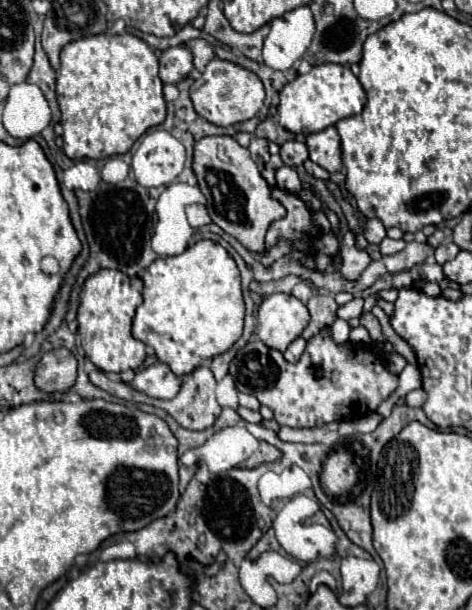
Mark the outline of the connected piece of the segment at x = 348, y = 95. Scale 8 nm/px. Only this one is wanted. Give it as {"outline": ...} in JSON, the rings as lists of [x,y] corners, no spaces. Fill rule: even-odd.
{"outline":[[[321,63],[315,65],[307,75],[297,75],[291,83],[283,87],[283,91],[279,93],[279,107],[277,107],[279,125],[295,135],[317,133],[335,125],[345,117],[361,113],[365,101],[367,101],[365,91],[349,67],[337,63]]]}

